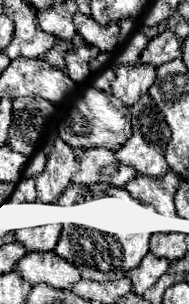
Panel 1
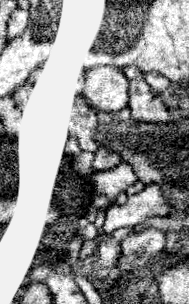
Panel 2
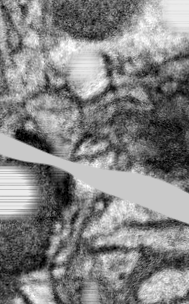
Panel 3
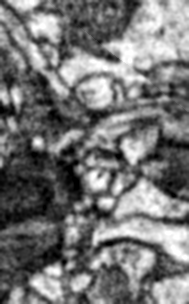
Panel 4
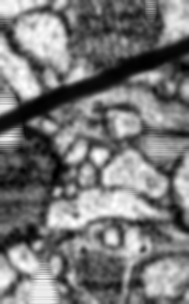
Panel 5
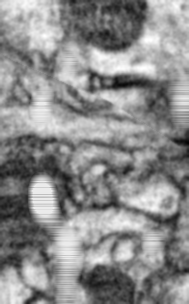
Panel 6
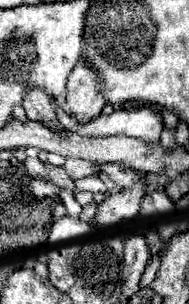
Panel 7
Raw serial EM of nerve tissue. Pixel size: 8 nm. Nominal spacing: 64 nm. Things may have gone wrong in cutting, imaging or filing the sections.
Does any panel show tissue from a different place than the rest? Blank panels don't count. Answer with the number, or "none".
1

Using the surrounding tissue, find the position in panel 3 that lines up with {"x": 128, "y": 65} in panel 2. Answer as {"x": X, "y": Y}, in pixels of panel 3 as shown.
{"x": 108, "y": 45}

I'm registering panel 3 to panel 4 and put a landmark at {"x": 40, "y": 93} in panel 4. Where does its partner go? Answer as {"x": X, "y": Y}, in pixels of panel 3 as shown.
{"x": 33, "y": 74}

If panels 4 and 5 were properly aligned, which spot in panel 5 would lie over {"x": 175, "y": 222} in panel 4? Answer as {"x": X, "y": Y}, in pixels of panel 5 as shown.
{"x": 160, "y": 201}

